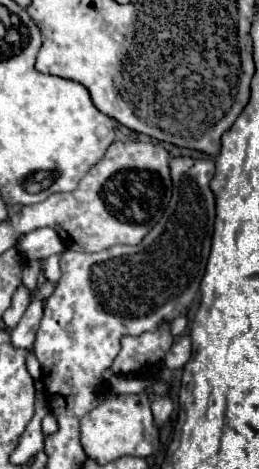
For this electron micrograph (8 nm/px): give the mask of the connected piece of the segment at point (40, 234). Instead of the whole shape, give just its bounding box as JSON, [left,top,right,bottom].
[18,227,64,259]

